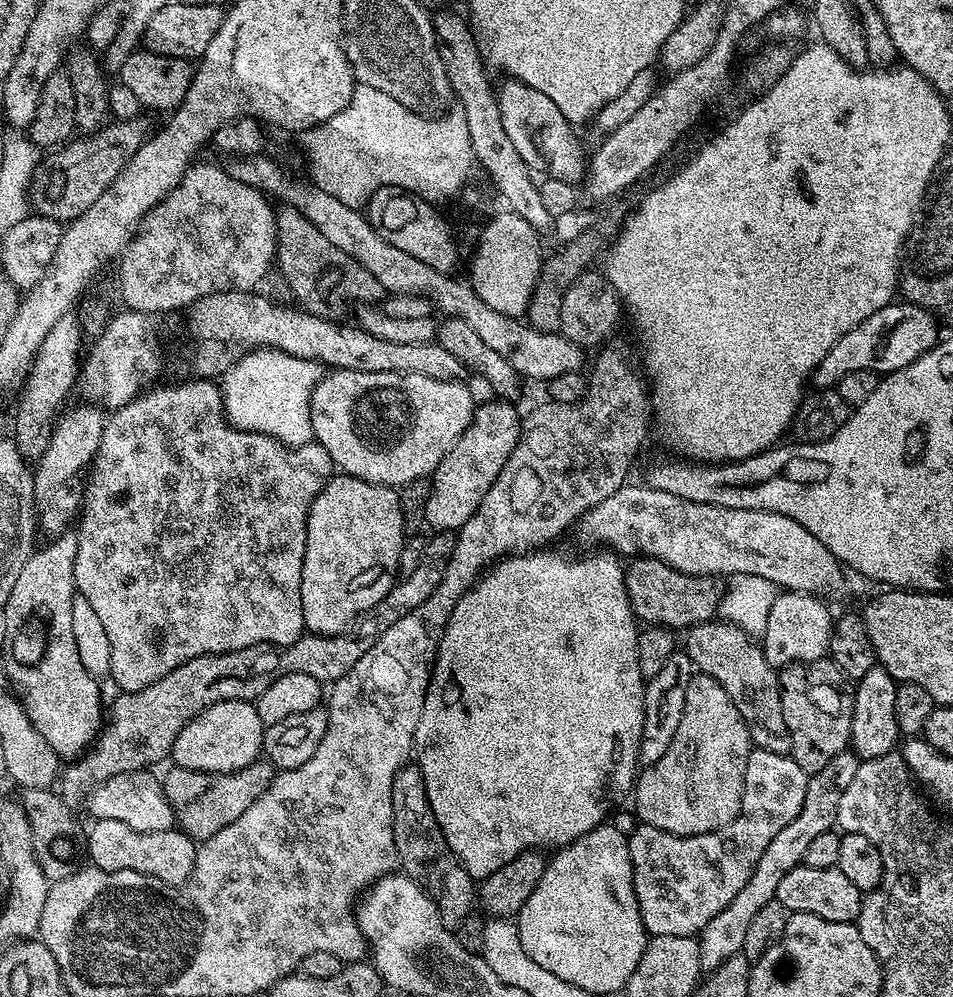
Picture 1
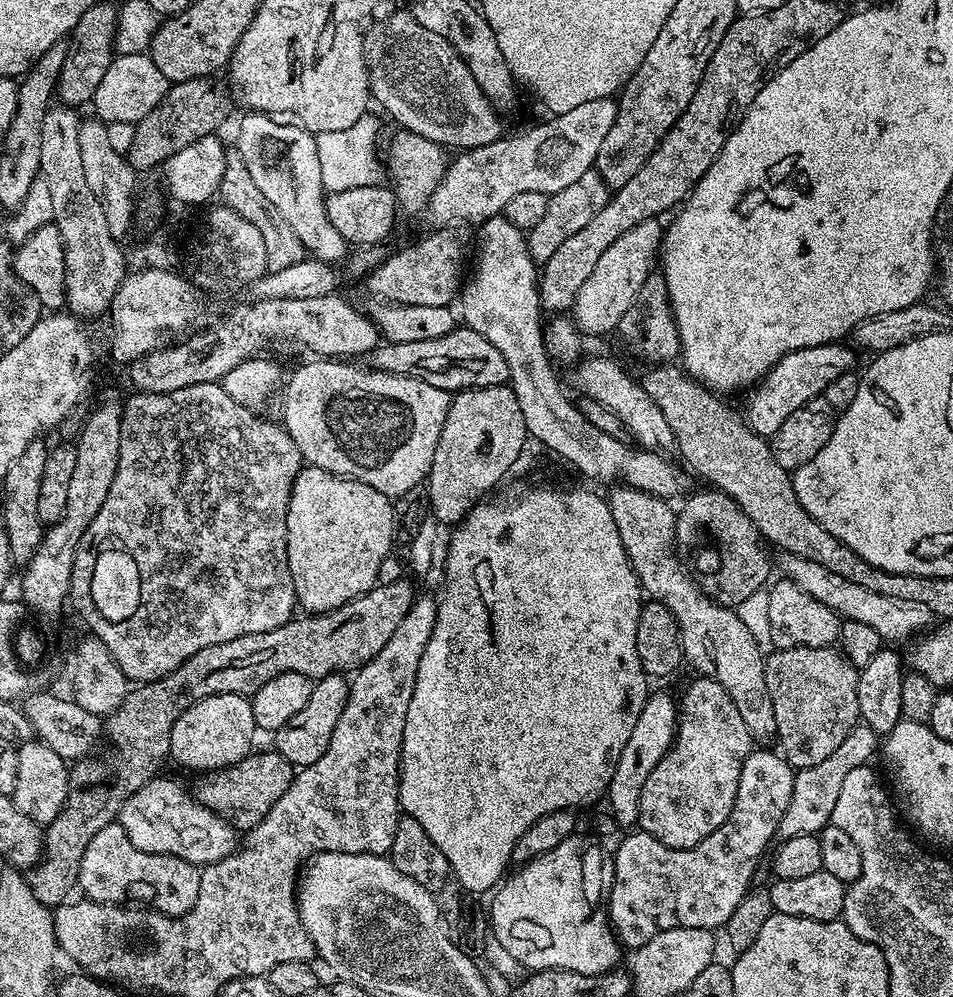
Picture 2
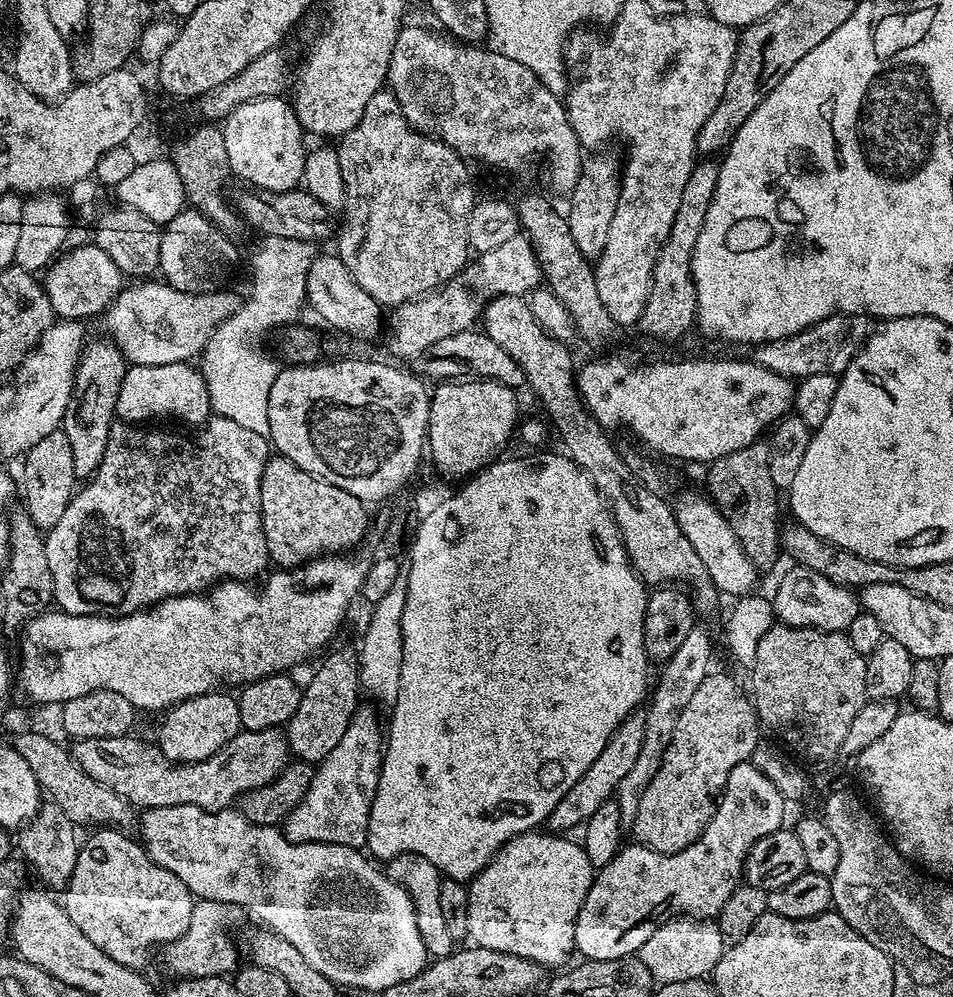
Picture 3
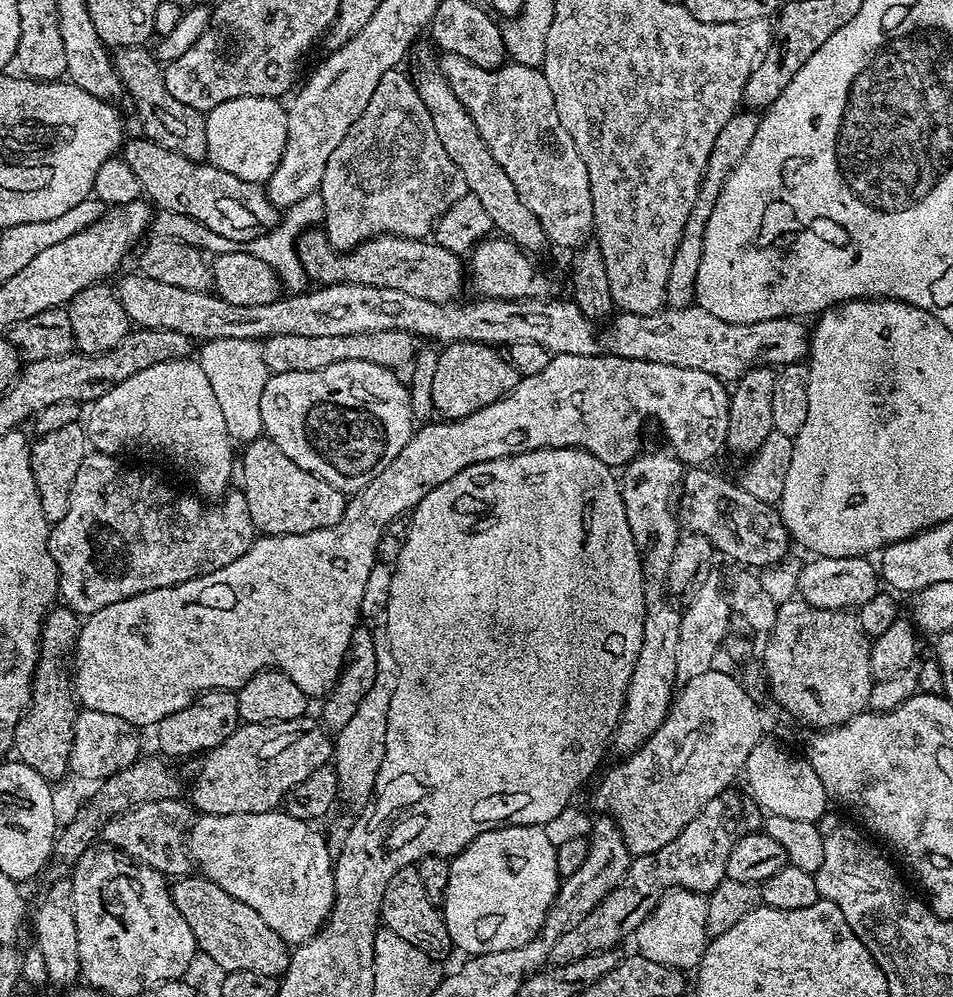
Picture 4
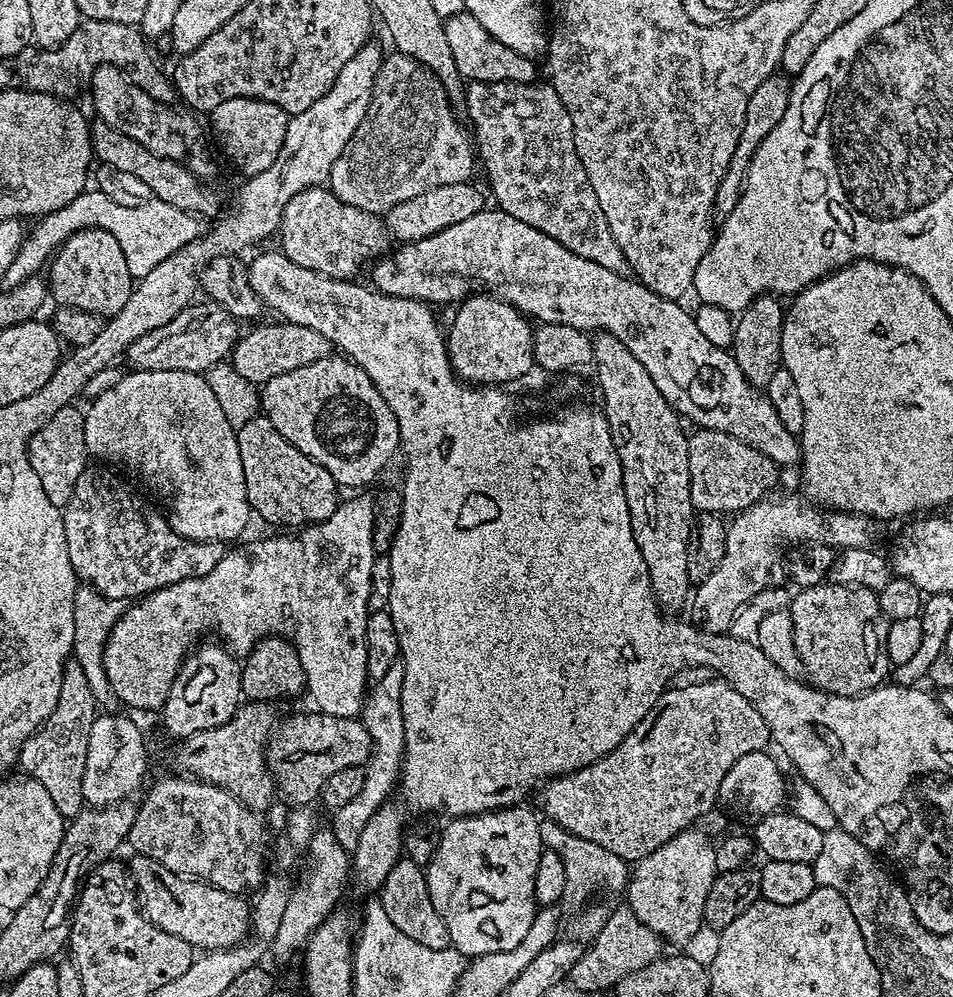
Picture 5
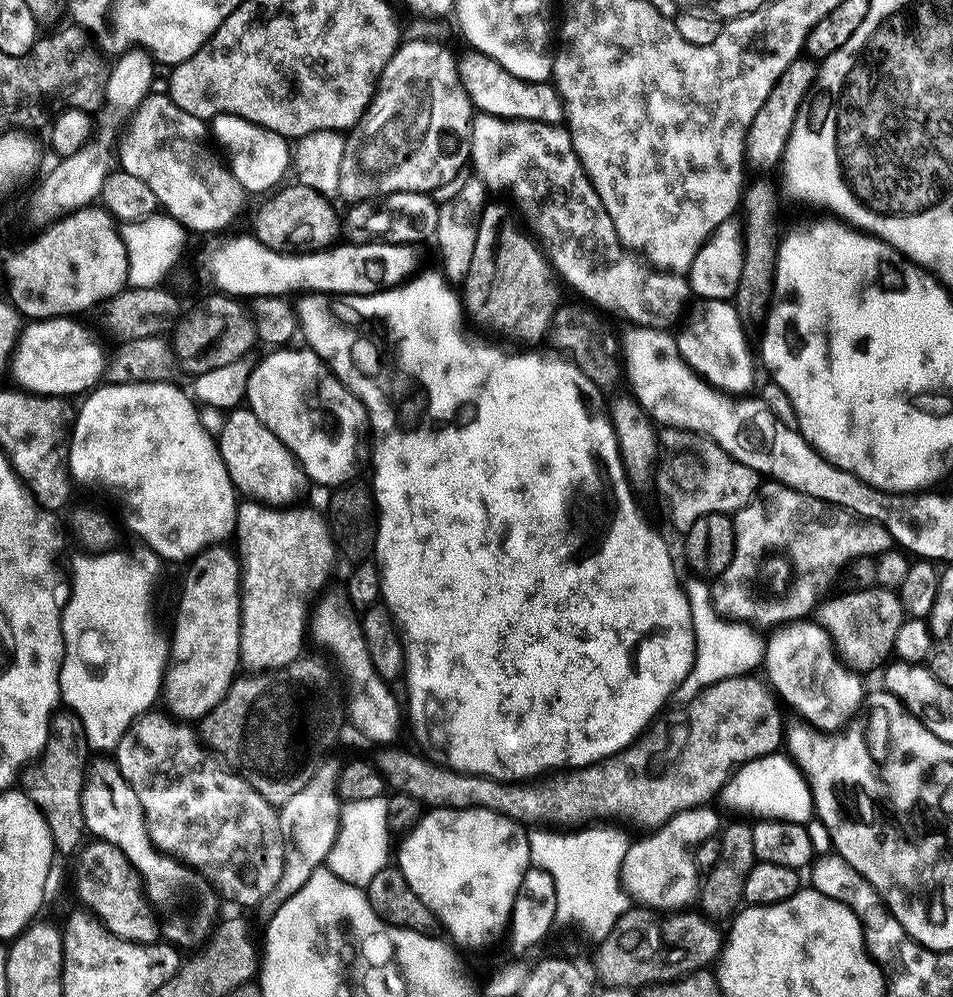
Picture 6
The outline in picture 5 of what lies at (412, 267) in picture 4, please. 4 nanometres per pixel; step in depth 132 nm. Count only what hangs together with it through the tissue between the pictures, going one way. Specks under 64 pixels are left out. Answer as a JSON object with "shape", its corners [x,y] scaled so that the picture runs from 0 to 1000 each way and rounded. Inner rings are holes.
{"shape":[[[335,187],[317,191],[310,195],[296,212],[292,232],[293,252],[304,259],[313,267],[321,267],[321,271],[329,271],[347,281],[369,281],[378,272],[385,270],[391,263],[408,256],[409,238],[402,220],[393,213],[376,211],[376,207],[367,207],[348,194],[347,188]]]}

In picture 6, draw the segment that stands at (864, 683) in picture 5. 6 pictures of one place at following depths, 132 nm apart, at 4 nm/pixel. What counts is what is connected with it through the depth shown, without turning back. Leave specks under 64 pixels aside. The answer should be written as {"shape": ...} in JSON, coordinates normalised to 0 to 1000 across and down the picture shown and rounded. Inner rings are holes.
{"shape":[[[914,589],[902,590],[899,594],[886,594],[870,602],[861,601],[854,614],[855,625],[865,630],[873,642],[877,657],[891,671],[902,676],[913,673],[922,662],[931,663],[937,657],[938,636],[942,636],[942,628],[951,621],[939,593]]]}

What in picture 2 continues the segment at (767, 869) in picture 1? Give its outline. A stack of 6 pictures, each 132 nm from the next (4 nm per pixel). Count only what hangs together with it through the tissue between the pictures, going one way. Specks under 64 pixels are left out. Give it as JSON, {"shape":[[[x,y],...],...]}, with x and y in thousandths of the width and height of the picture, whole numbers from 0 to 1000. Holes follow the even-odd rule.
{"shape":[[[900,724],[884,740],[884,748],[875,752],[864,762],[858,764],[858,768],[842,770],[835,774],[833,780],[833,796],[829,796],[829,808],[825,808],[825,816],[821,816],[821,824],[814,834],[818,843],[837,841],[837,837],[857,838],[873,824],[875,807],[879,804],[879,795],[884,792],[884,784],[895,772],[900,772],[900,768],[911,766],[914,758],[921,754],[921,739],[913,728],[906,724]]]}

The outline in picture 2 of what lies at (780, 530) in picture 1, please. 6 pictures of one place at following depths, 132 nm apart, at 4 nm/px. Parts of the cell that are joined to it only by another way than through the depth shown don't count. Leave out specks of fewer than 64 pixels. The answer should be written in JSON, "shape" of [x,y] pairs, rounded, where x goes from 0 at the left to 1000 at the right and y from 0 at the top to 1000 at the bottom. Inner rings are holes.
{"shape":[[[824,557],[822,561],[820,566],[817,563],[816,570],[817,573],[818,570],[823,573],[820,575],[826,581],[842,588],[842,592],[846,592],[846,596],[851,596],[853,600],[858,600],[858,604],[871,608],[871,612],[878,614],[886,622],[895,622],[914,628],[923,637],[924,643],[940,644],[936,642],[953,641],[956,643],[979,629],[978,614],[972,612],[972,608],[967,608],[964,604],[934,600],[931,596],[920,596],[917,592],[909,592],[909,588],[900,588],[889,580],[875,576],[875,572],[867,572],[867,568],[858,568],[858,564],[850,564],[850,560]]]}

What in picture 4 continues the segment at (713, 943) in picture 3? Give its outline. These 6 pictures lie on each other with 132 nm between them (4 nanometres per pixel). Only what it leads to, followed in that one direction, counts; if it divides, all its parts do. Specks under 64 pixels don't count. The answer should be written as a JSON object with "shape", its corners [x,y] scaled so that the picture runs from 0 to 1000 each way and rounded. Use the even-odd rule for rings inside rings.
{"shape":[[[710,891],[699,896],[688,907],[688,911],[669,929],[665,944],[671,958],[682,961],[697,969],[707,969],[715,973],[729,972],[743,951],[743,899],[738,895],[725,895],[723,891]]]}

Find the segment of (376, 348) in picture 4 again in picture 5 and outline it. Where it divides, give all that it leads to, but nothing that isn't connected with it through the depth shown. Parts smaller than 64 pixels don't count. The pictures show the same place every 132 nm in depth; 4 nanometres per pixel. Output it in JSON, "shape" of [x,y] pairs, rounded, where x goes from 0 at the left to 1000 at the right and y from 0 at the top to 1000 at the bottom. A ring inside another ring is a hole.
{"shape":[[[299,321],[288,323],[290,324],[271,327],[260,334],[257,332],[242,352],[241,364],[261,384],[275,387],[283,379],[304,374],[314,368],[325,367],[326,364],[349,354],[350,346],[334,331],[326,331],[324,328],[313,327]]]}

